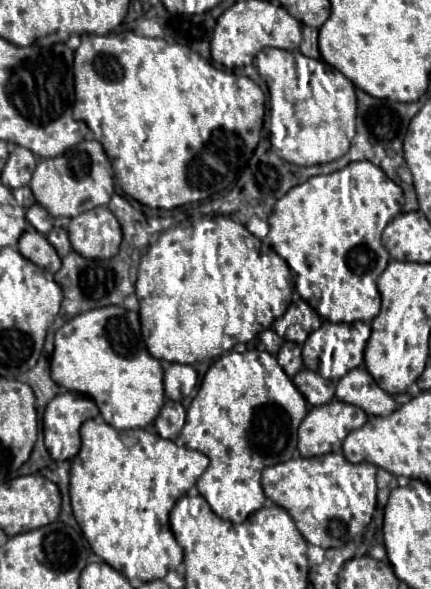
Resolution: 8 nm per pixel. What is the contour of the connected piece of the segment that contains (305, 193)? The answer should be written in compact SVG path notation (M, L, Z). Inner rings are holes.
M351 162L327 176L313 176L291 188L269 216L269 234L263 242L271 246L295 274L295 289L317 314L329 322L371 322L381 308L377 278L389 264L389 252L381 244L383 228L401 212L403 190L371 162Z

